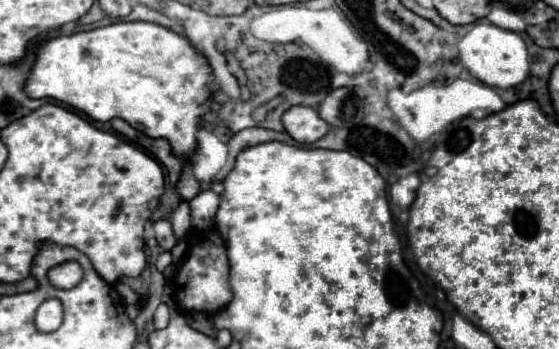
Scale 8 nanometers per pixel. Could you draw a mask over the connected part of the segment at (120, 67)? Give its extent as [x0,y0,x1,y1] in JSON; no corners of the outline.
[23,22,211,158]

